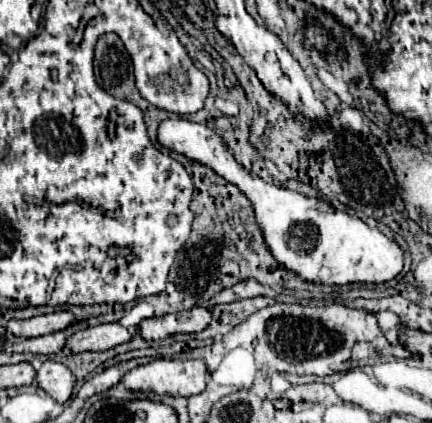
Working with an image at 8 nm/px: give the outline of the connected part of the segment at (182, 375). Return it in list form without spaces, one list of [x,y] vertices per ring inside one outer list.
[[[155,359],[129,371],[123,377],[123,385],[133,391],[191,397],[205,389],[207,379],[209,369],[203,359]]]

